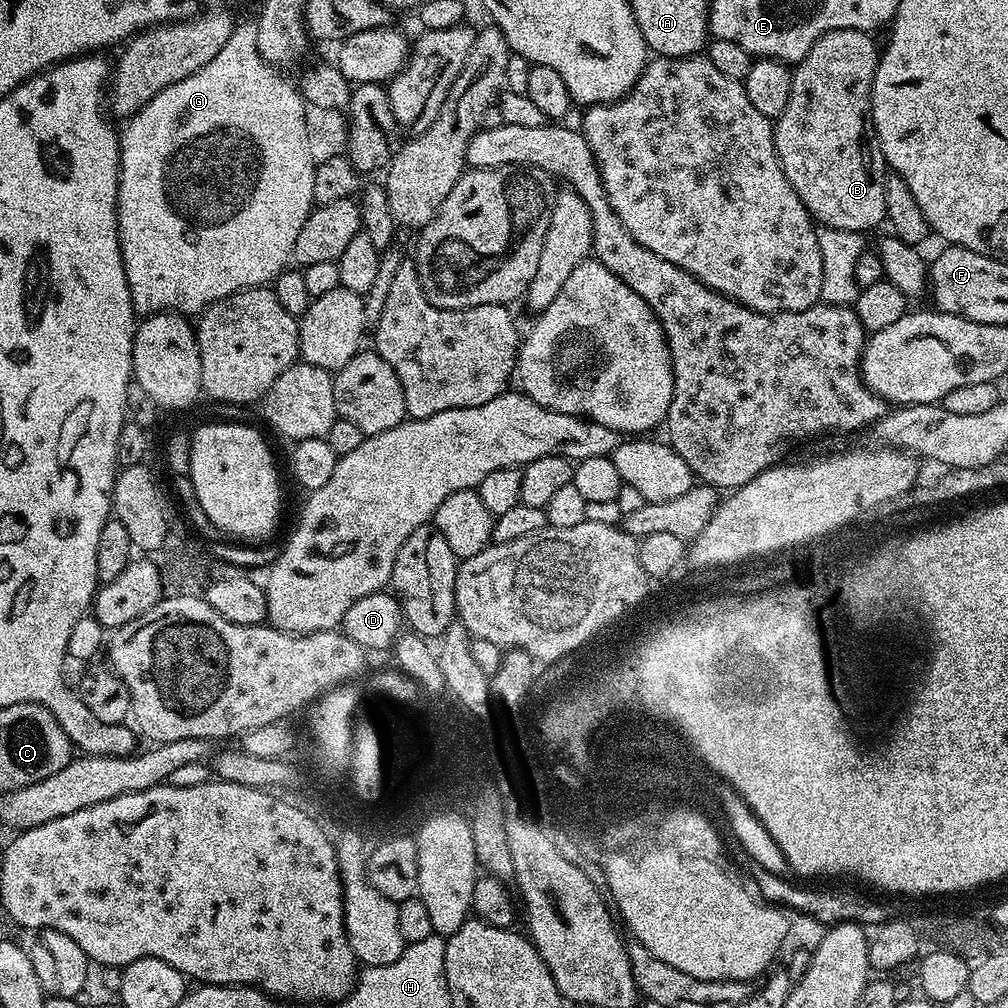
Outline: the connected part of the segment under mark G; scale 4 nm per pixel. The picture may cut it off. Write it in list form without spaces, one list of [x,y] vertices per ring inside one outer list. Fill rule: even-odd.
[[[237,23],[232,29],[232,37],[226,42],[226,46],[222,46],[222,50],[218,50],[218,54],[214,54],[214,58],[210,58],[210,62],[206,62],[206,66],[202,66],[202,70],[194,70],[194,74],[190,74],[190,78],[182,78],[182,82],[166,86],[166,90],[162,90],[154,98],[150,98],[150,102],[146,102],[146,106],[142,106],[127,121],[128,124],[119,133],[120,137],[120,185],[118,186],[118,194],[116,195],[116,233],[120,236],[120,253],[122,254],[122,262],[126,270],[126,278],[128,279],[128,289],[132,295],[132,305],[136,308],[137,313],[141,317],[152,316],[156,312],[178,312],[181,314],[199,314],[216,300],[226,298],[235,292],[241,292],[247,288],[259,288],[267,285],[275,280],[278,273],[285,271],[286,265],[292,260],[292,251],[294,250],[294,242],[298,238],[298,233],[302,231],[302,226],[306,222],[306,218],[312,212],[314,207],[314,170],[317,163],[310,156],[308,142],[306,142],[306,114],[304,108],[306,101],[298,91],[295,83],[291,84],[287,80],[287,75],[281,74],[273,65],[268,64],[262,58],[262,54],[258,54],[258,30],[255,23],[248,24]]]

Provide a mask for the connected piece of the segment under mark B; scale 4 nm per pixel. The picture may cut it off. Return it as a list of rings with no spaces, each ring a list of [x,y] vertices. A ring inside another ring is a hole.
[[[839,28],[833,32],[827,32],[824,36],[818,37],[814,46],[810,46],[810,54],[802,58],[799,64],[792,68],[792,85],[790,86],[790,102],[786,102],[786,110],[782,110],[780,116],[775,117],[774,131],[772,137],[776,143],[776,156],[780,159],[782,170],[794,186],[798,198],[806,206],[806,210],[811,214],[813,221],[817,225],[826,228],[837,228],[838,230],[850,230],[868,234],[871,228],[876,228],[879,224],[883,225],[886,220],[886,186],[884,178],[886,175],[886,165],[884,155],[880,149],[880,142],[876,139],[875,131],[870,130],[870,109],[872,106],[872,83],[876,73],[876,62],[878,59],[878,44],[872,41],[873,37],[867,32],[859,32],[853,28]]]

